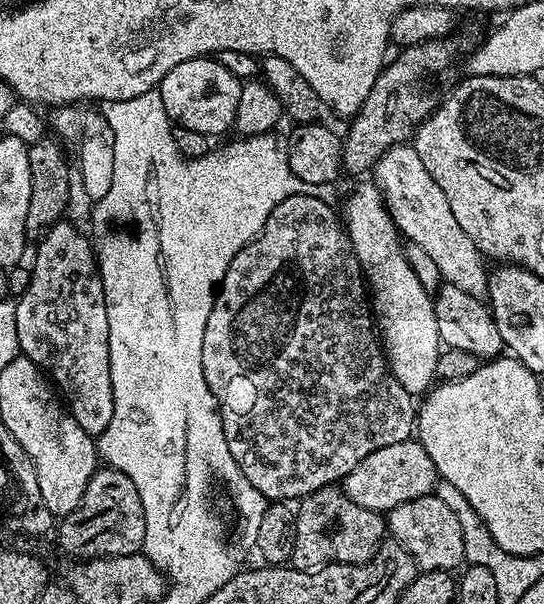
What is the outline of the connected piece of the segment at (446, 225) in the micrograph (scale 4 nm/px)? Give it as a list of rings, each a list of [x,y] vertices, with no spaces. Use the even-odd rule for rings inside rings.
[[[414,146],[388,148],[375,164],[372,179],[382,192],[382,200],[390,210],[399,232],[410,243],[420,245],[420,249],[424,249],[424,253],[436,261],[436,269],[440,269],[443,280],[456,285],[456,289],[472,293],[472,297],[485,300],[490,290],[487,260],[478,252],[476,245],[472,245],[472,237],[460,229],[448,205],[448,197],[444,197],[444,189],[432,181],[432,173],[424,169],[424,161],[420,161],[420,153],[416,153]]]

